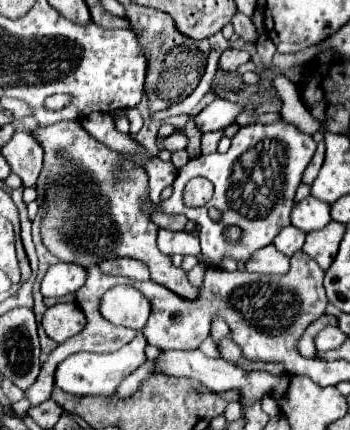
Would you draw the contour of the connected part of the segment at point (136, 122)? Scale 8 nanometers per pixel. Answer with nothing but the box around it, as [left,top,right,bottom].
[113,108,143,134]

